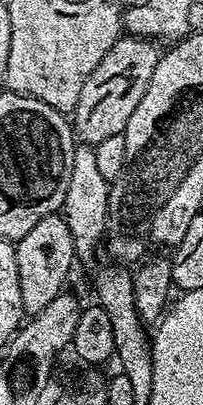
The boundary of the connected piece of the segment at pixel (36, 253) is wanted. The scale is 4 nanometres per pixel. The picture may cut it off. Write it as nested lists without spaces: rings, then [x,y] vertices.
[[[57,213],[42,217],[26,237],[16,243],[16,260],[18,261],[18,285],[22,285],[22,305],[29,316],[38,314],[54,297],[65,290],[68,274],[76,259],[74,237],[66,225],[63,214]]]

